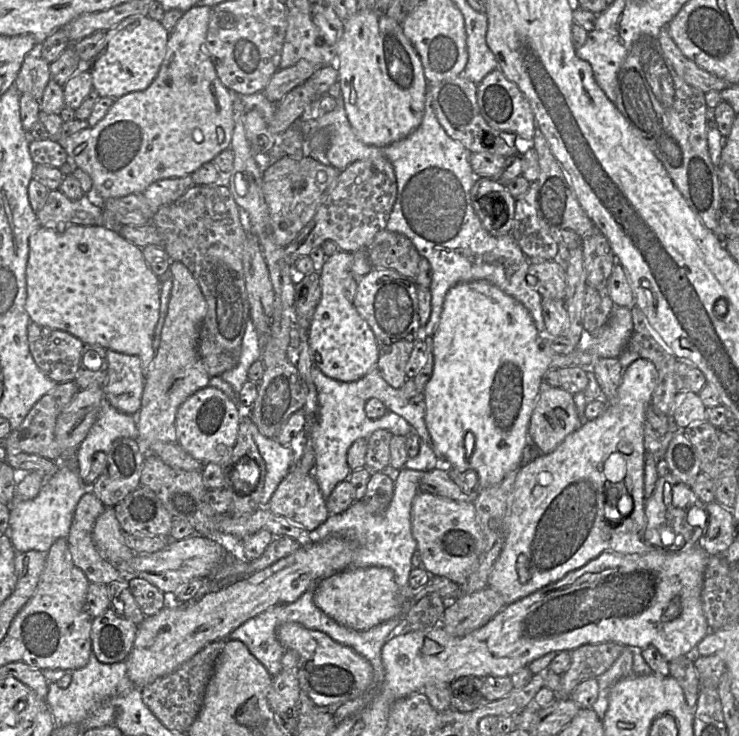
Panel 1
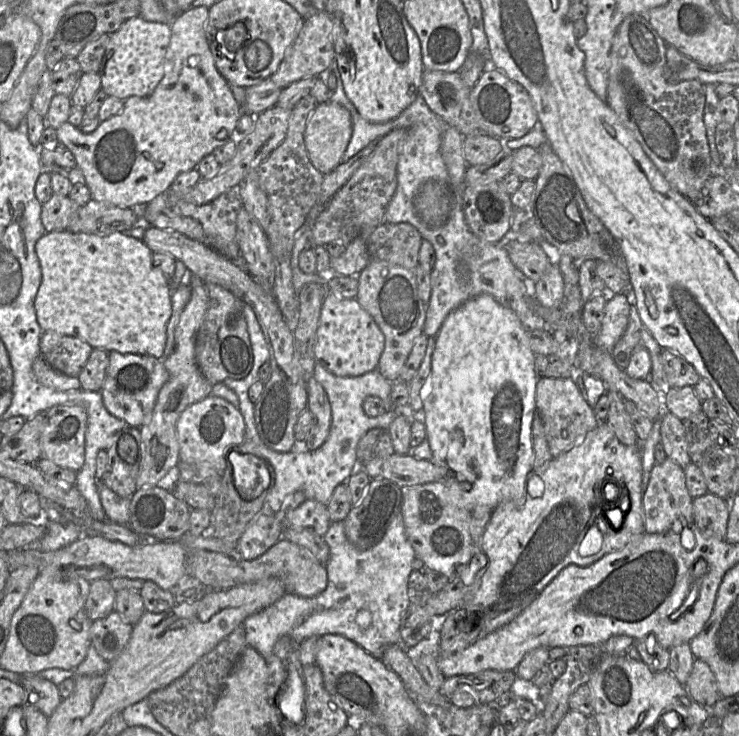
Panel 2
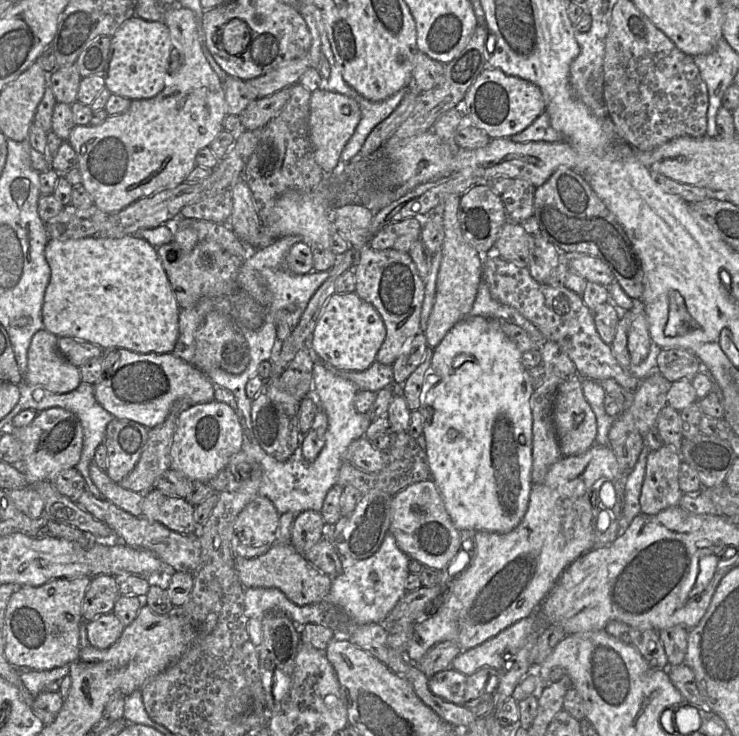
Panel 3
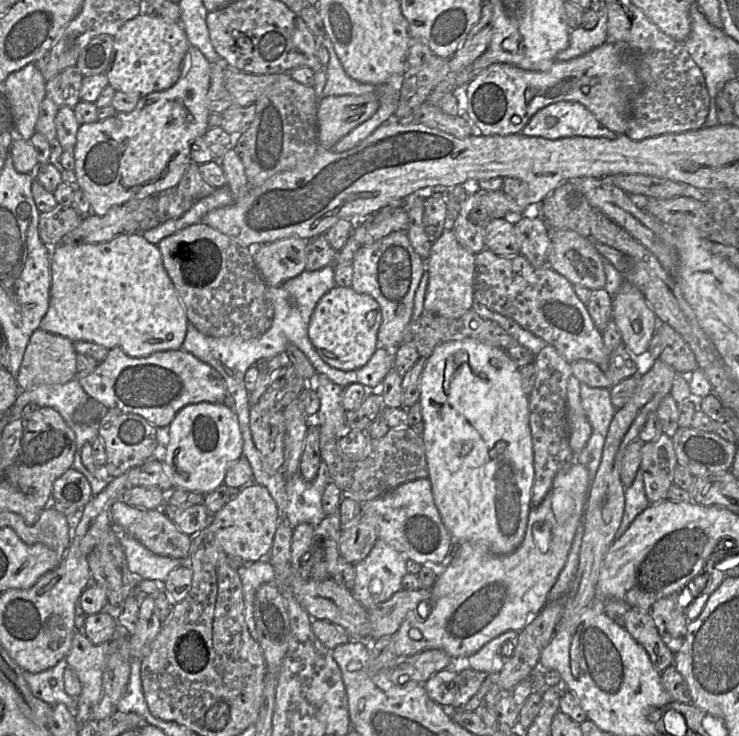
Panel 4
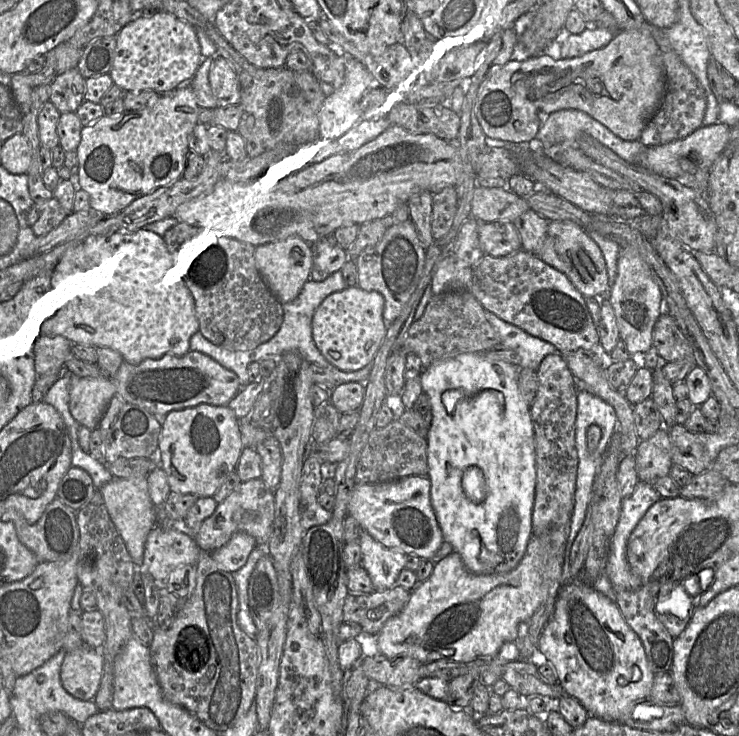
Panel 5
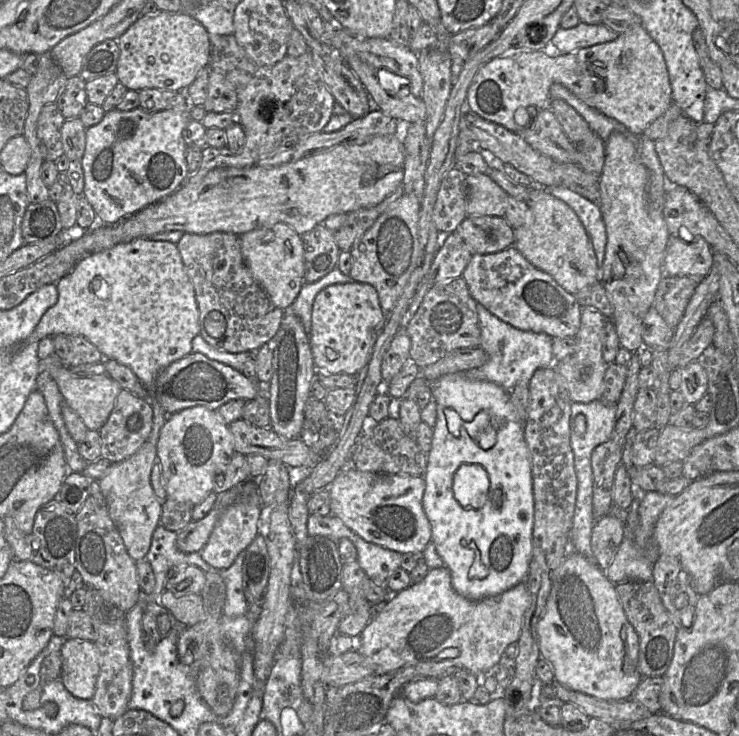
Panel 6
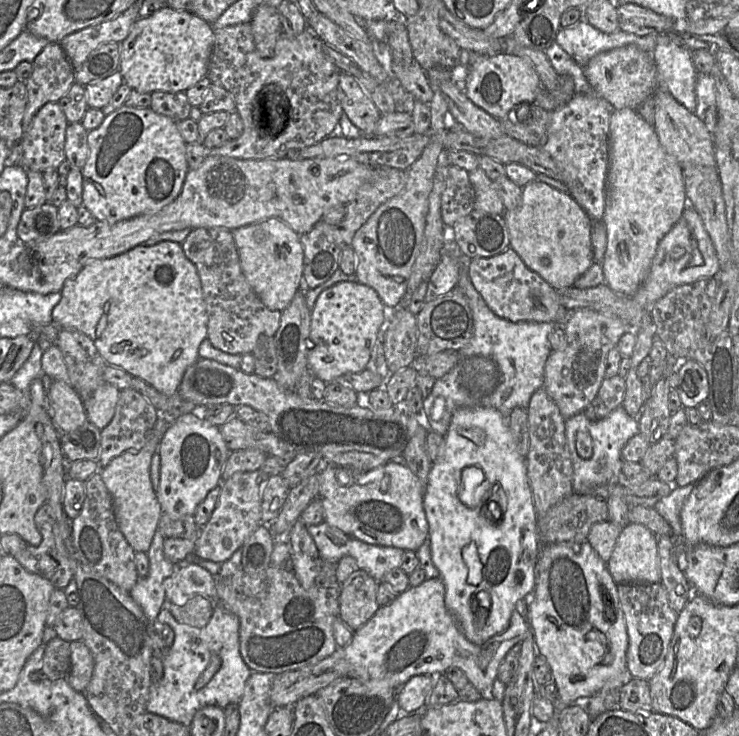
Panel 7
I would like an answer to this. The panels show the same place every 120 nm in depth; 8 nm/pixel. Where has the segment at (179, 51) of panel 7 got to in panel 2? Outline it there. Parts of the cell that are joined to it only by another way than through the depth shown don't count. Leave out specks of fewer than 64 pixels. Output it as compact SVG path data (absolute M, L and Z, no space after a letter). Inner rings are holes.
M140 15L128 19L116 32L110 34L98 71L101 89L107 96L123 100L131 96L151 95L165 74L170 35L169 24L149 22Z

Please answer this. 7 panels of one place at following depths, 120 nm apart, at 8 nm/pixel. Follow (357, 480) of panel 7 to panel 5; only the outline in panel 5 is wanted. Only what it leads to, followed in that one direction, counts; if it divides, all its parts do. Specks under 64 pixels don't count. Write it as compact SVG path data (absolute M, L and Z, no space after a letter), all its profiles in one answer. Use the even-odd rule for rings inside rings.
M409 476L400 480L378 484L355 484L348 503L348 515L354 517L361 528L387 548L431 560L444 542L430 500L431 484L427 476Z

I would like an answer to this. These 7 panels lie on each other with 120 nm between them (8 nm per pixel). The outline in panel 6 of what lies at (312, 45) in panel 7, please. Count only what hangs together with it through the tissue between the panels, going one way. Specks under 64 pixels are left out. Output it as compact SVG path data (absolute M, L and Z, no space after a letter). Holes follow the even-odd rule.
M233 34L224 35L212 46L209 67L222 73L236 90L236 117L244 129L245 144L239 154L228 147L205 147L199 170L190 174L186 183L201 181L215 168L257 165L259 160L286 151L312 134L323 132L333 115L335 98L321 80L310 50L299 57L287 54L272 66L259 66L247 56Z

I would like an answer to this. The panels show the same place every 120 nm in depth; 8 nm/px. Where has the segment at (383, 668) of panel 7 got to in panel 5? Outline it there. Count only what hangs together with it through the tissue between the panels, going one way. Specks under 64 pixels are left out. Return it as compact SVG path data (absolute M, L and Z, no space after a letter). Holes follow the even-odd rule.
M549 532L533 534L524 557L507 573L475 574L467 569L458 552L452 552L434 564L429 578L411 591L405 607L389 618L375 636L379 654L388 659L411 657L422 664L434 661L469 662L477 657L495 657L506 642L515 642L524 624L542 603L542 561L548 540Z

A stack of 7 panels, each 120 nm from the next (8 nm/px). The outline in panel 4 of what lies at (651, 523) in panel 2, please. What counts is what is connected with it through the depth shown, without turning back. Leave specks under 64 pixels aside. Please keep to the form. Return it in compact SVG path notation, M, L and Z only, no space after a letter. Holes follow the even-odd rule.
M662 434L653 442L642 444L640 468L650 504L667 499L677 465L672 439L667 435Z

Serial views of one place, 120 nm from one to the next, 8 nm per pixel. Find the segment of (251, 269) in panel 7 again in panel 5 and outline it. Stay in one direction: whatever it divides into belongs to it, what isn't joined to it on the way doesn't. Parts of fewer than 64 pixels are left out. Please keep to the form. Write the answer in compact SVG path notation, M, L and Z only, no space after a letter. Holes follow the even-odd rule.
M292 235L284 240L255 246L254 259L258 272L281 304L293 301L299 295L303 284L309 280L312 265L310 245L300 237Z

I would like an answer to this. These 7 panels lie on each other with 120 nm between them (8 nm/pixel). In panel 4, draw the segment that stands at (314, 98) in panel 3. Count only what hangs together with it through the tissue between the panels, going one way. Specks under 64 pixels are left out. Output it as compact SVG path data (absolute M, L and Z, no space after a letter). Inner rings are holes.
M376 94L323 96L318 101L319 148L331 150L355 127L371 118L380 105Z

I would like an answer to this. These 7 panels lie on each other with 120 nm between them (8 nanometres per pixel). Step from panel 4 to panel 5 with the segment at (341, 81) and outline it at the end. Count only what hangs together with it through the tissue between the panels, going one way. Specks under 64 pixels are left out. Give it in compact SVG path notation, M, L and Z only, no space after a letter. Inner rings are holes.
M343 55L343 85L325 98L319 113L318 139L333 140L362 121L361 100L365 93L379 88L376 78L356 59Z

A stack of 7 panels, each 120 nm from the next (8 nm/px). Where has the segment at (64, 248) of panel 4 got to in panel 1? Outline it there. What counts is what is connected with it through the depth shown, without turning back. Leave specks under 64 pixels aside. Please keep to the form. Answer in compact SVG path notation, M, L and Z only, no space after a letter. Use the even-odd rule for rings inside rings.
M69 224L59 227L40 226L29 238L29 258L26 266L26 311L31 322L54 330L66 331L84 344L100 345L106 350L113 350L127 355L136 355L141 361L141 370L146 378L151 362L155 356L152 343L155 327L160 314L160 280L150 269L142 254L142 248L137 247L123 238L115 228L105 226L87 226Z

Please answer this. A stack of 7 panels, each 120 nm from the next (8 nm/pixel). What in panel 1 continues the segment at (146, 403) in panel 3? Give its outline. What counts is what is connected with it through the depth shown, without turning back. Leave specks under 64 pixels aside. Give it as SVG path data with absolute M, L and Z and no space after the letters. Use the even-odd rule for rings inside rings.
M106 350L108 371L102 385L105 399L118 411L136 416L141 408L145 377L140 358Z

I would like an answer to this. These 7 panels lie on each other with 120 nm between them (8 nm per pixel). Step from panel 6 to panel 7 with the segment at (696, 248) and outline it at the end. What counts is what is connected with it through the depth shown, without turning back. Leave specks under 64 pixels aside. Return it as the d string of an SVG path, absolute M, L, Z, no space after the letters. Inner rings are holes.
M687 205L680 219L660 240L649 273L637 292L632 296L632 299L649 310L657 300L676 286L690 284L700 279L711 279L719 271L720 266L715 247L704 227L703 221L697 211L691 205ZM694 244L702 254L703 264L701 265L689 263Z

